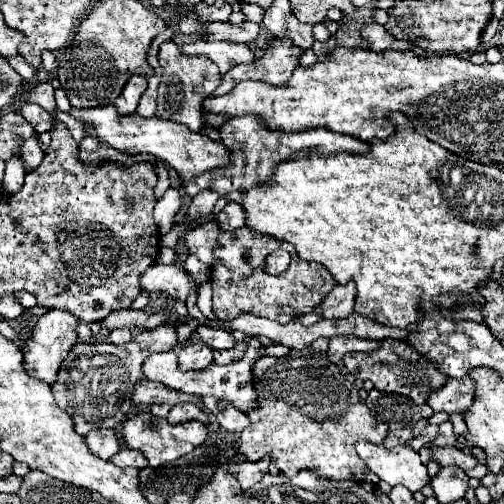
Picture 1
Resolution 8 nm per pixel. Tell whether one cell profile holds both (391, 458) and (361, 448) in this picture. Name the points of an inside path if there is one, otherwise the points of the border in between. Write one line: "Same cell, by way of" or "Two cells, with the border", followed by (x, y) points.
Same cell, by way of (376, 453)

